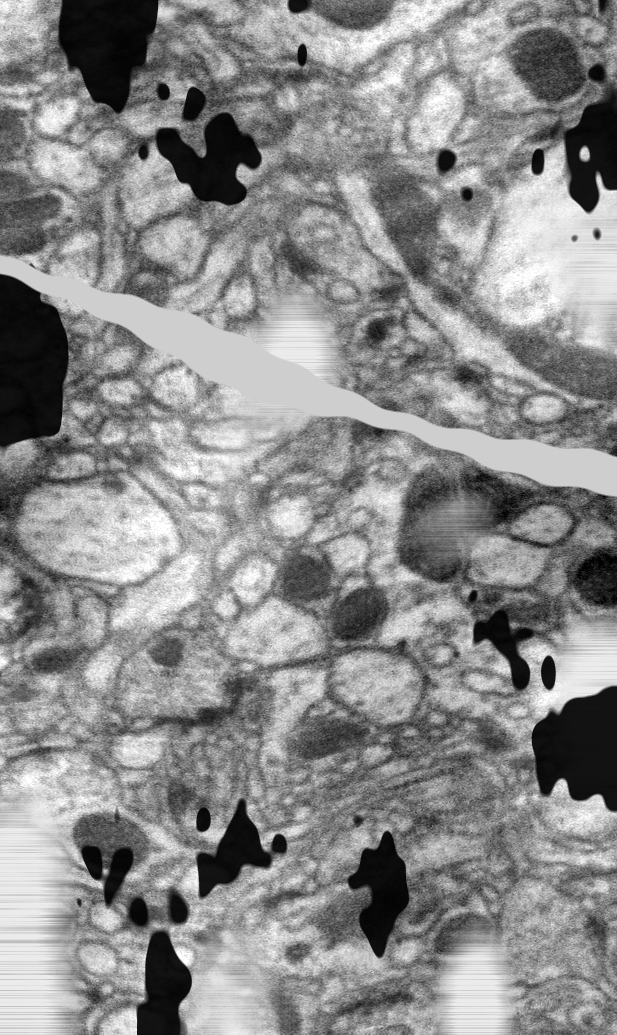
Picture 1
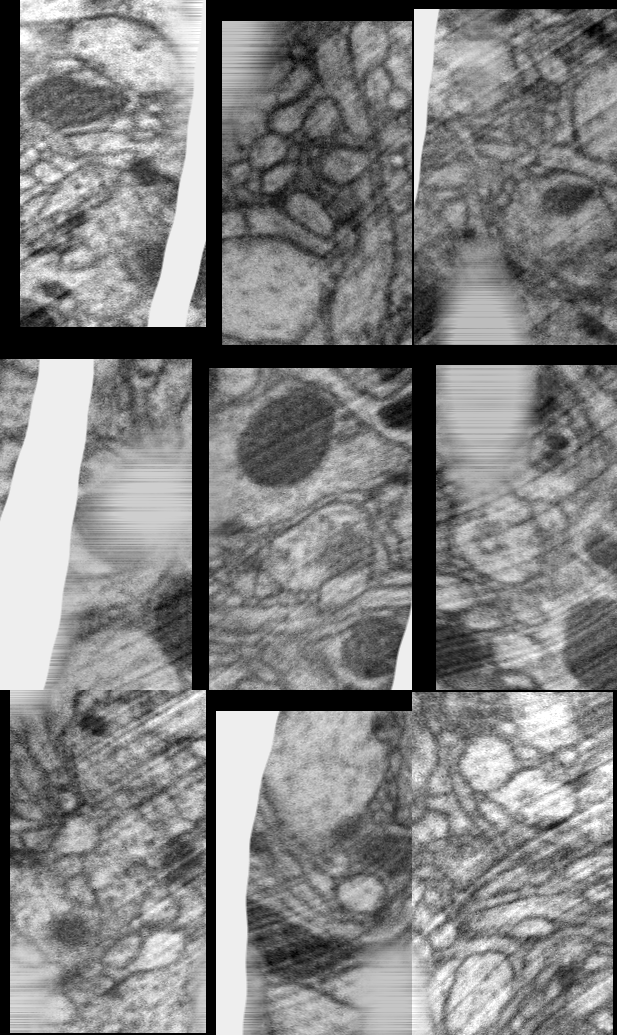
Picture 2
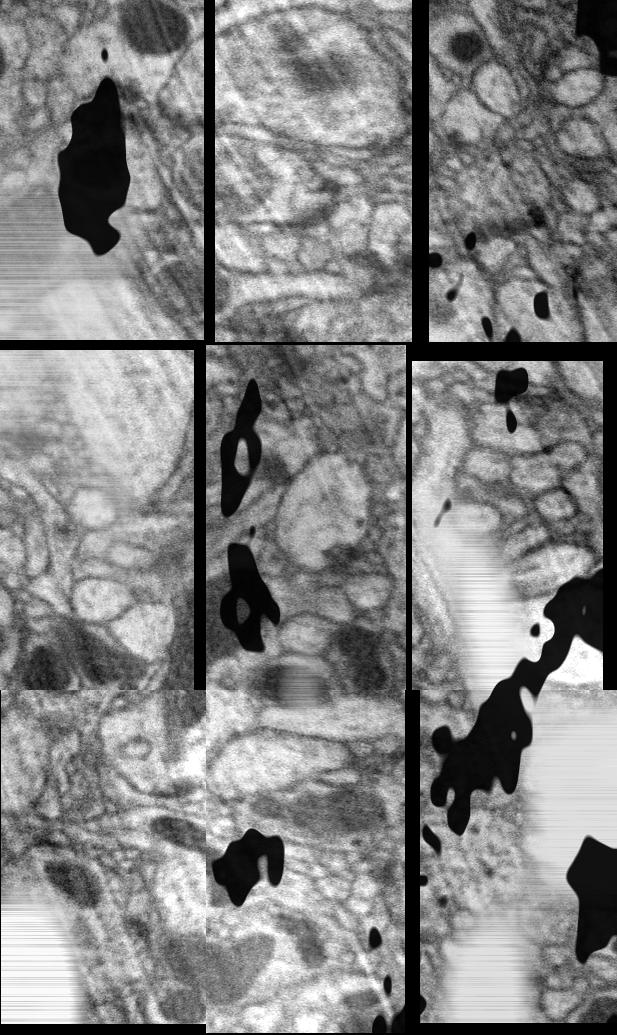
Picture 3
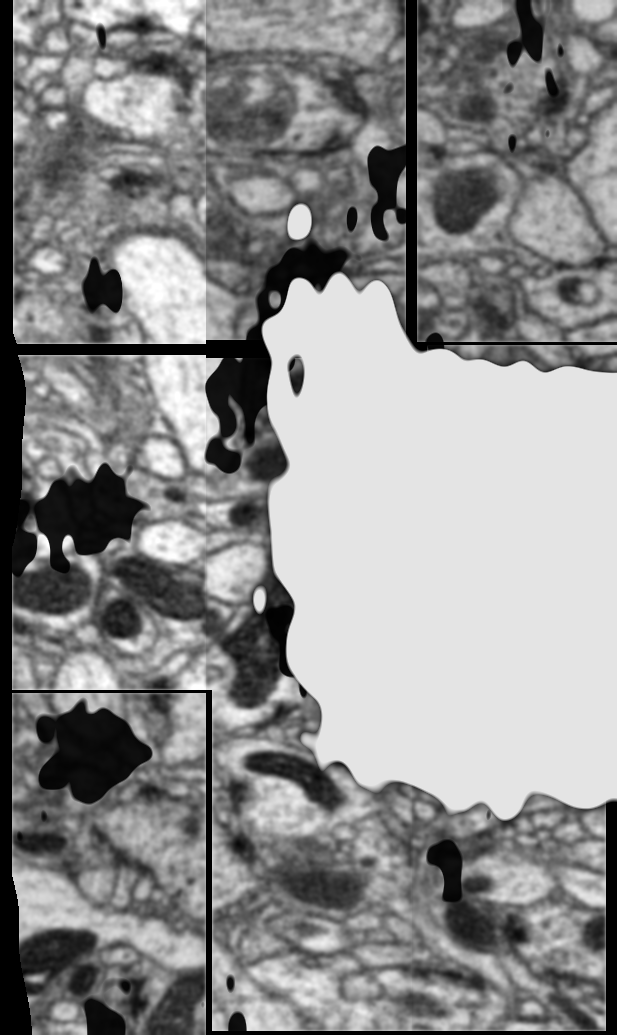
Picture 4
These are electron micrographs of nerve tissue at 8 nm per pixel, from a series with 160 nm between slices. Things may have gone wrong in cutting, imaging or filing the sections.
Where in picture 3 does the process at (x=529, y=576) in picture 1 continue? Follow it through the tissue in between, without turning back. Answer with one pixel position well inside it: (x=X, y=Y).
(x=148, y=630)

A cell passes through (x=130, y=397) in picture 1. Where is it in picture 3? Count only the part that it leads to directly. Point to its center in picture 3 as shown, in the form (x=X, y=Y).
(x=555, y=505)

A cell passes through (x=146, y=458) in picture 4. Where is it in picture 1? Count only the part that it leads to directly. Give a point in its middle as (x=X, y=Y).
(x=541, y=408)

